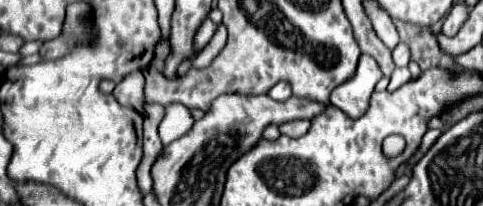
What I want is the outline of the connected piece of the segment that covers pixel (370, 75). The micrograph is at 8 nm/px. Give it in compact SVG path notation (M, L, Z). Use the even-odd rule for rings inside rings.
M361 55L355 75L331 93L331 103L349 117L361 117L369 109L371 93L381 77L377 61L371 55Z

